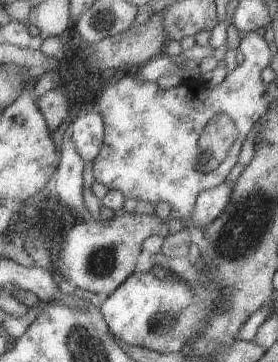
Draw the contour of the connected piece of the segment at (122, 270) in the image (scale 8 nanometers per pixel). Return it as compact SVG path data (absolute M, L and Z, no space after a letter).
M120 212L108 221L95 221L85 224L81 221L66 230L58 255L52 256L52 272L58 279L64 279L73 287L90 293L110 294L134 272L136 258L143 250L142 244L151 235L165 237L168 219L164 222L154 213L146 215Z

